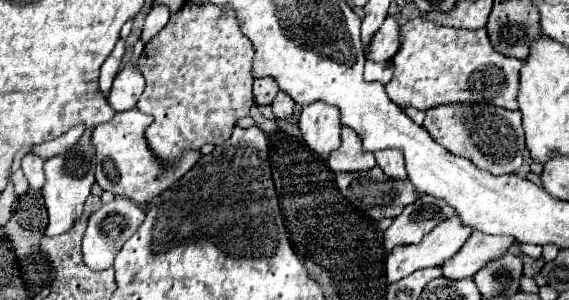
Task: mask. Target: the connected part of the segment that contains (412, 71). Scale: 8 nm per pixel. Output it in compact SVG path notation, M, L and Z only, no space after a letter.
M417 17L403 25L401 37L401 49L393 57L395 73L385 87L397 105L421 111L443 103L491 103L517 109L519 71L525 61L497 53L485 27L475 31L455 29Z

